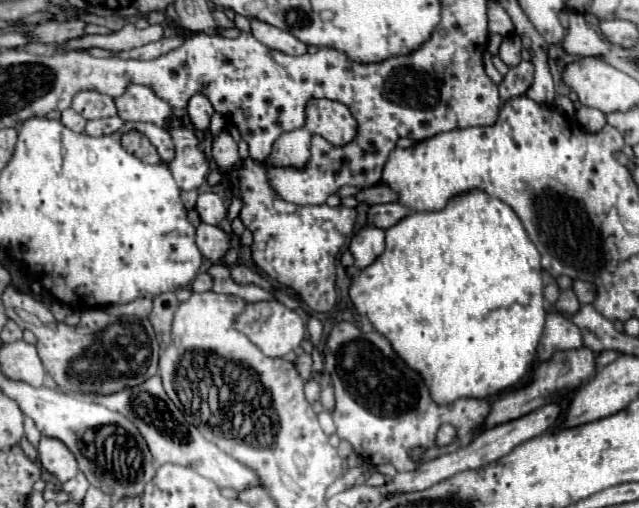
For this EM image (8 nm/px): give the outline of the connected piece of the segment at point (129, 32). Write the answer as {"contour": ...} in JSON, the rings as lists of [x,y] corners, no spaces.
{"contour":[[[125,25],[123,29],[111,33],[111,35],[83,35],[81,39],[71,39],[63,43],[65,51],[73,49],[89,49],[89,47],[103,47],[111,51],[127,51],[133,47],[141,47],[153,41],[159,41],[163,35],[161,25],[149,25],[147,29],[137,29],[135,25]]]}

